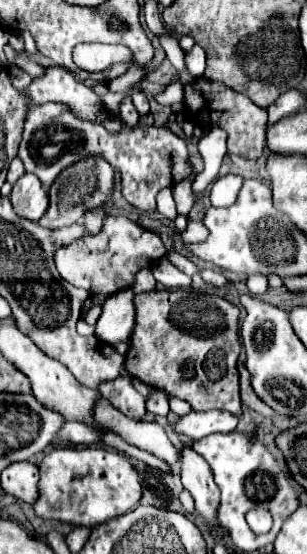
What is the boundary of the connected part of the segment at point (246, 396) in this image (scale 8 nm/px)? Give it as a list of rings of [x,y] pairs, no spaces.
[[[241,363],[239,365],[239,377],[241,377],[241,401],[245,407],[261,413],[261,415],[267,415],[271,417],[273,415],[273,409],[271,407],[265,407],[265,403],[261,403],[261,399],[257,399],[251,383],[249,383],[249,371],[245,369],[245,365]]]

